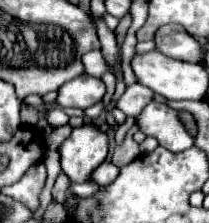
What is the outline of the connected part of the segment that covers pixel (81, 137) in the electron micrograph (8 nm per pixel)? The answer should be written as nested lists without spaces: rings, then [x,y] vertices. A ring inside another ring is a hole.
[[[94,124],[74,128],[70,138],[60,146],[62,172],[70,178],[70,182],[88,182],[106,156],[108,138]]]

